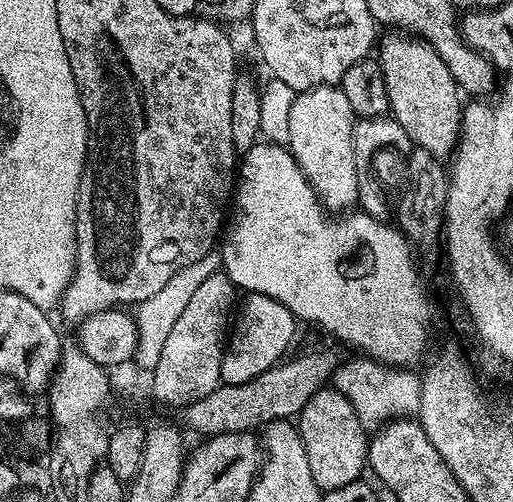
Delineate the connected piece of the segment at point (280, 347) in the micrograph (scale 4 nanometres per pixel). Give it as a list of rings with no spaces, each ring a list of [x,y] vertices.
[[[260,292],[246,293],[238,303],[221,362],[220,381],[239,384],[251,381],[278,363],[293,340],[297,321],[283,303]]]

